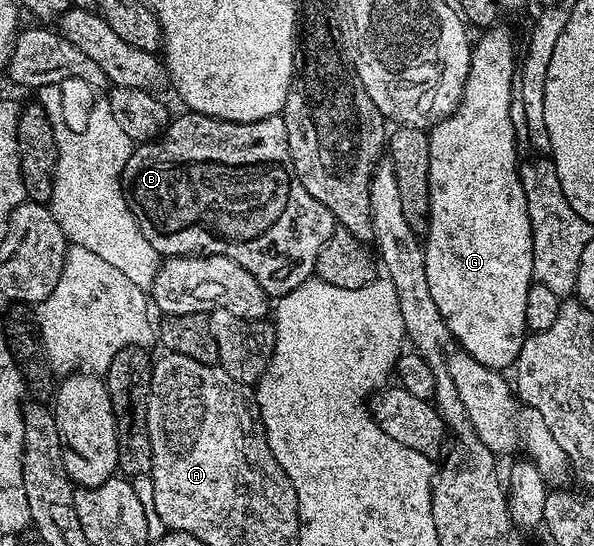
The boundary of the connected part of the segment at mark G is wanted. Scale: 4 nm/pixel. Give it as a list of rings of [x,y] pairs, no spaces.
[[[496,24],[484,29],[478,39],[474,39],[469,60],[469,76],[465,80],[465,88],[461,92],[461,100],[455,111],[445,120],[430,127],[427,139],[429,140],[429,216],[425,241],[423,242],[423,255],[425,256],[425,276],[429,279],[429,292],[437,304],[437,312],[447,325],[447,333],[452,339],[459,341],[458,345],[473,356],[483,366],[492,368],[514,367],[515,358],[521,352],[521,344],[528,333],[527,327],[527,293],[533,287],[533,234],[529,210],[525,204],[525,190],[521,188],[519,179],[519,163],[521,154],[515,151],[515,122],[511,119],[511,106],[513,110],[513,83],[517,78],[517,50],[511,34],[506,25]]]

